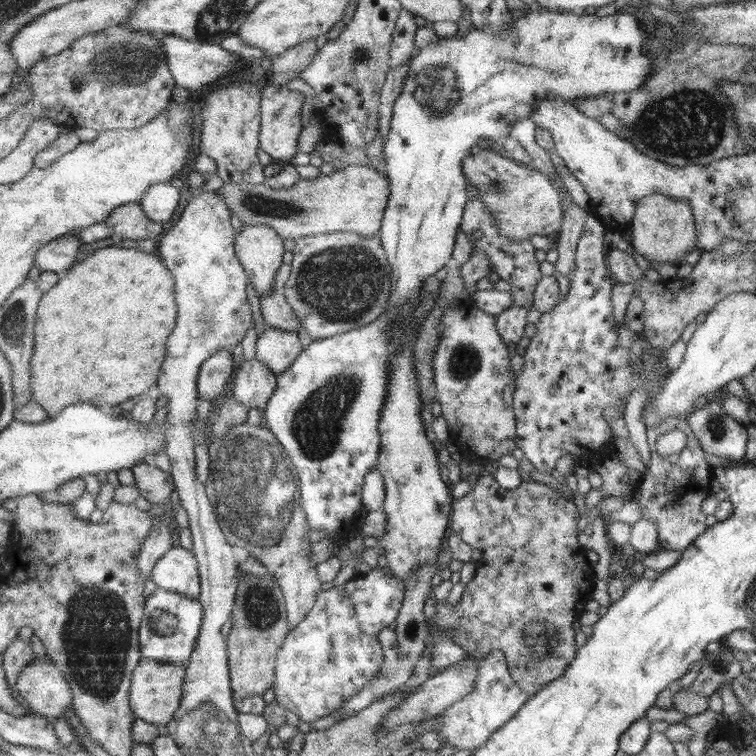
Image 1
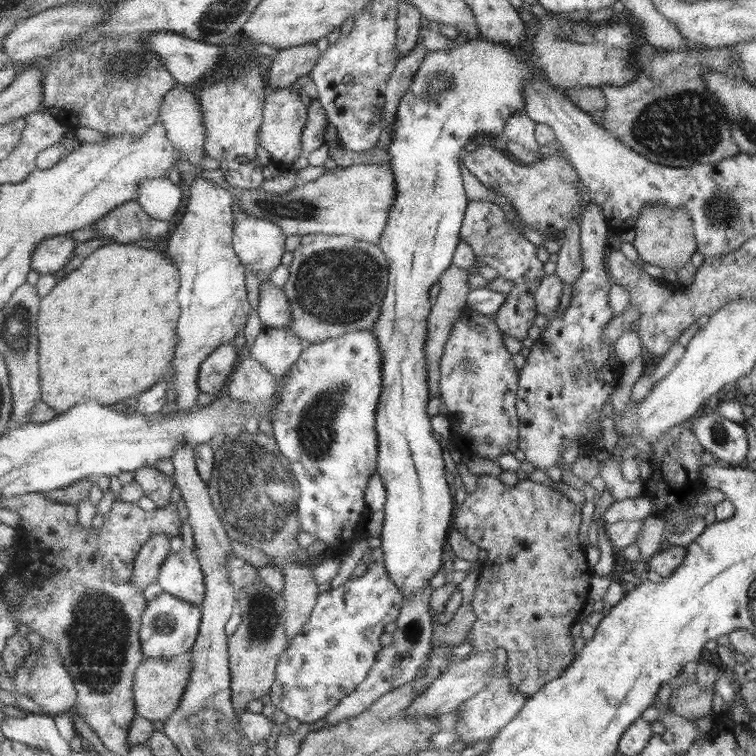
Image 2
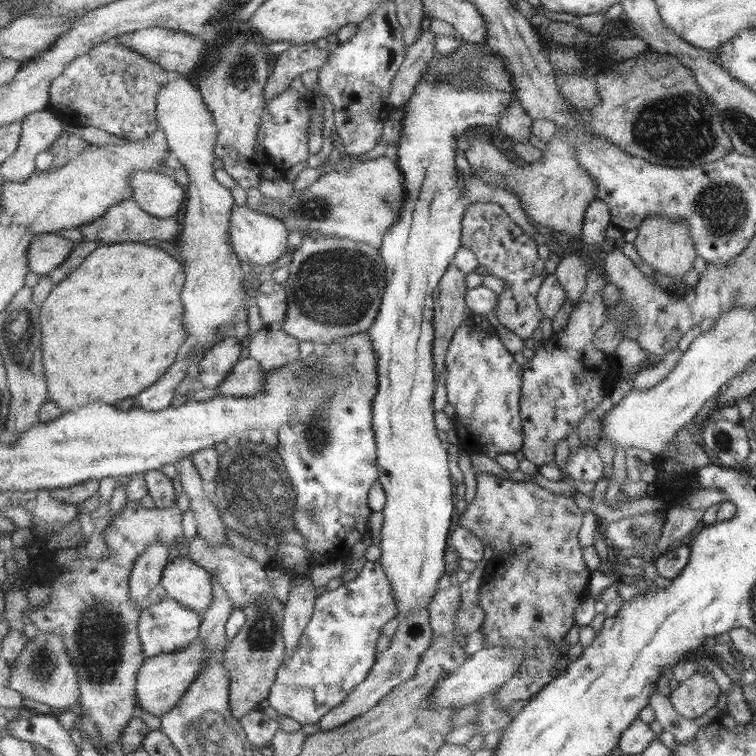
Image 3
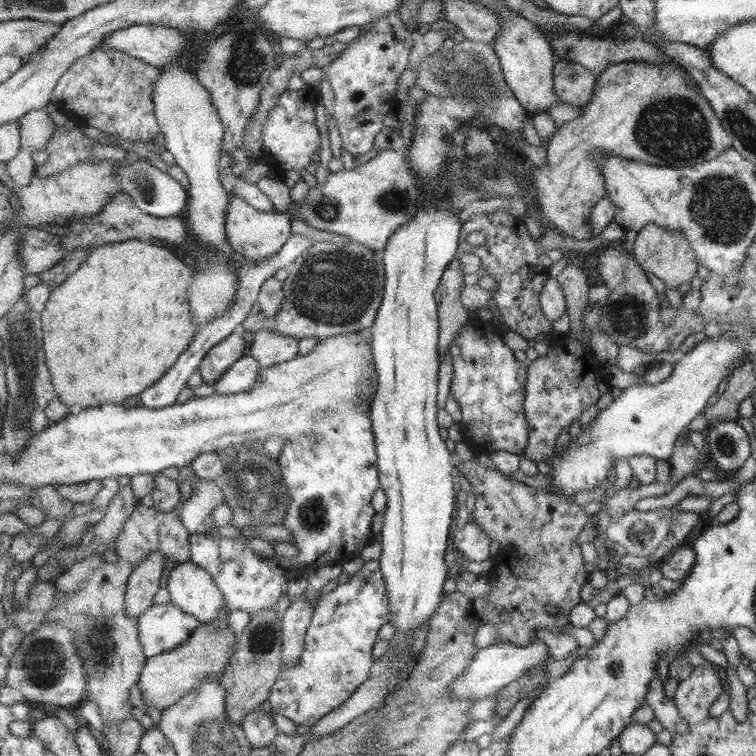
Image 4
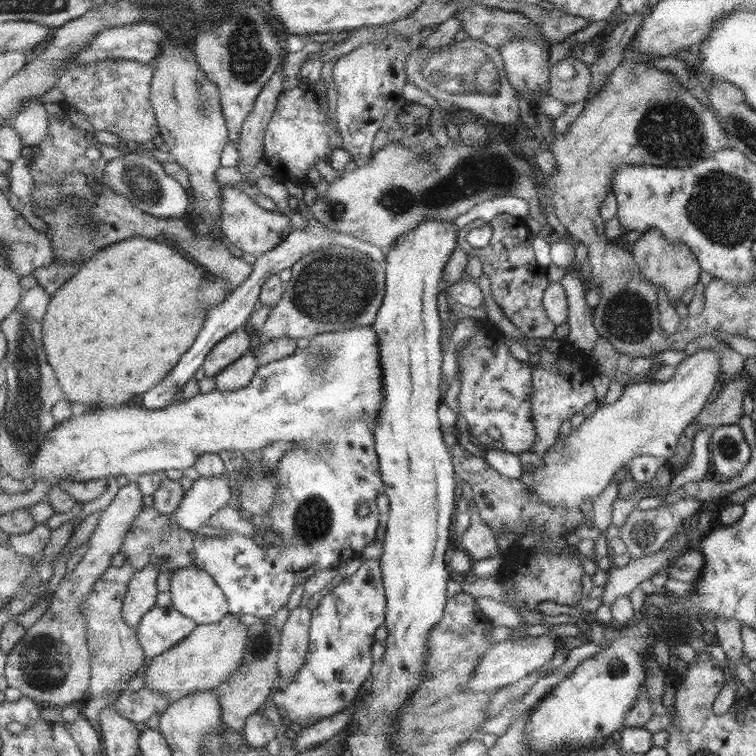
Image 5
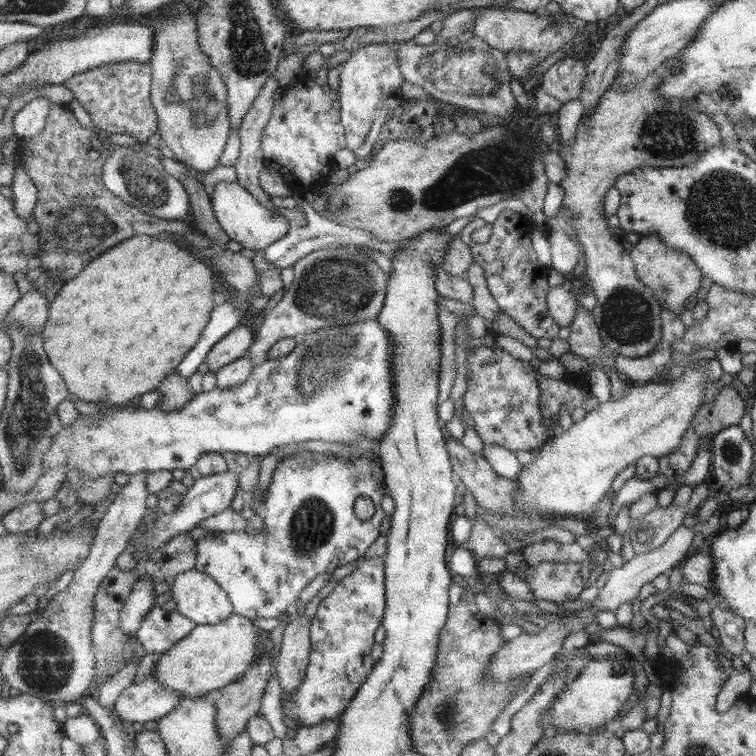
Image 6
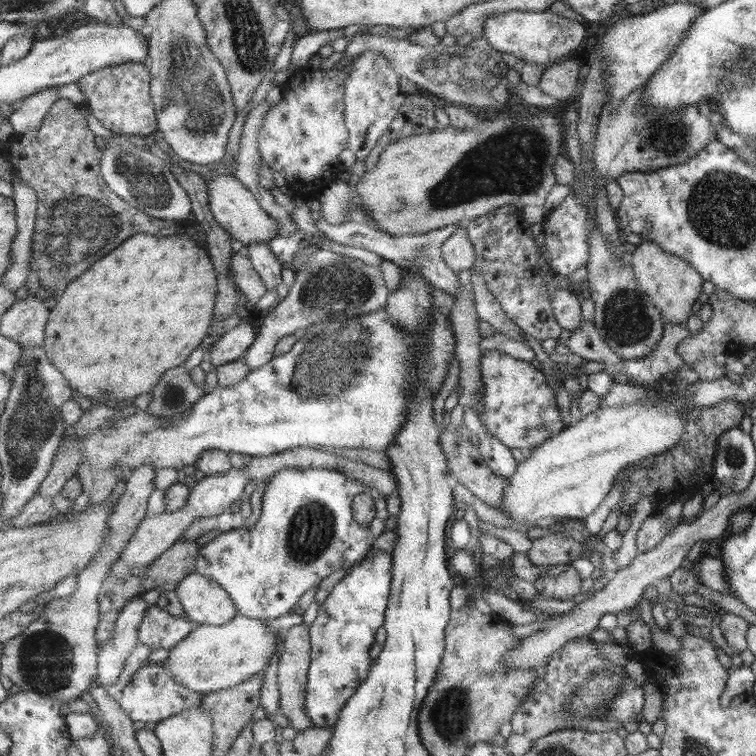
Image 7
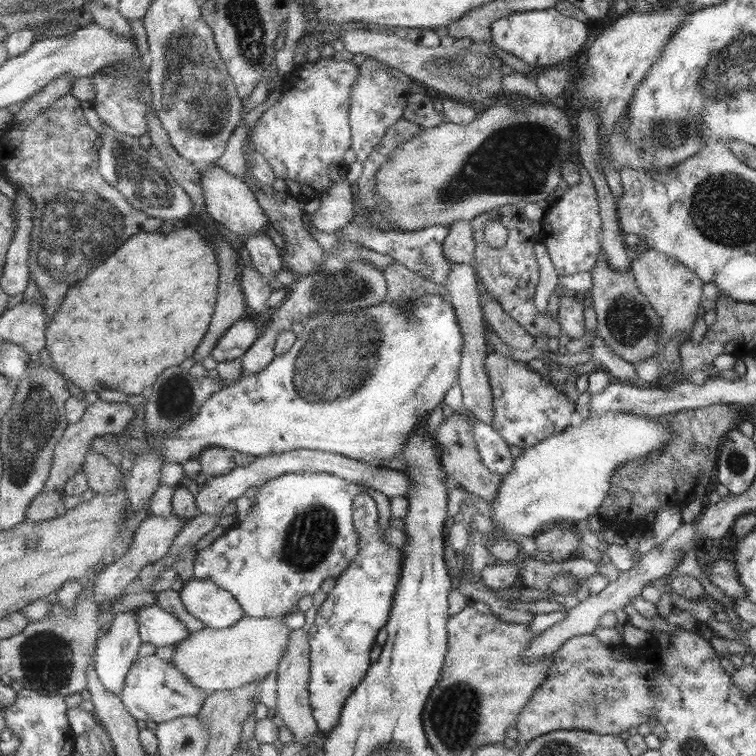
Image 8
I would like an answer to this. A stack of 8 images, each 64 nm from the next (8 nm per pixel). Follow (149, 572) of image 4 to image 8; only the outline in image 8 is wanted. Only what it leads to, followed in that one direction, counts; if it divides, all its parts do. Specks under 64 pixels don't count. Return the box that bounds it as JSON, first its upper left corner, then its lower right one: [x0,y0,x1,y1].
[95,609,143,696]

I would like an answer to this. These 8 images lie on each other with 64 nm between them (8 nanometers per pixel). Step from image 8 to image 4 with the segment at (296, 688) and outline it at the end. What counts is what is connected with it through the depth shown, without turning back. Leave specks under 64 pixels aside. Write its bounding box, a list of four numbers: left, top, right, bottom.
[282,591,314,667]

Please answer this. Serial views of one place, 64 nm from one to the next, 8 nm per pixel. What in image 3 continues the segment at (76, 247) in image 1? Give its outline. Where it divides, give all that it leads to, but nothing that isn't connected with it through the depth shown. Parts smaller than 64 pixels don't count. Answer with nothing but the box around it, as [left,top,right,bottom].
[27,233,75,276]

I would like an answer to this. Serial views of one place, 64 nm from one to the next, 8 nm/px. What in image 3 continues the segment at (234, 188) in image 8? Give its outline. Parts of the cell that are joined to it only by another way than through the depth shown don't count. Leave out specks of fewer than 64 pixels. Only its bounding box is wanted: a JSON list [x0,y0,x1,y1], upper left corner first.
[230,206,291,266]

